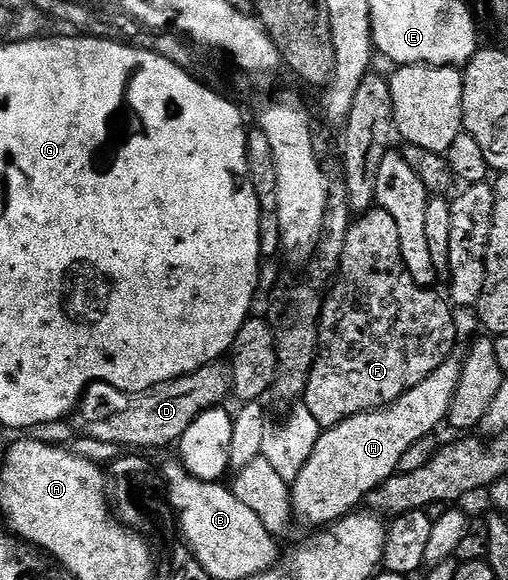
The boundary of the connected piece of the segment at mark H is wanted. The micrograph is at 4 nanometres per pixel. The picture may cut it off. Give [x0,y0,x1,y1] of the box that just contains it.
[289,352,462,528]

